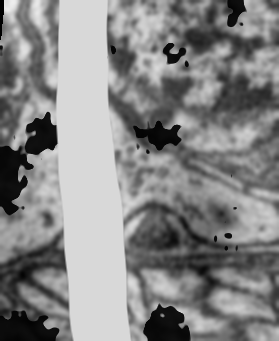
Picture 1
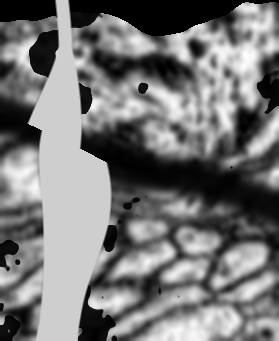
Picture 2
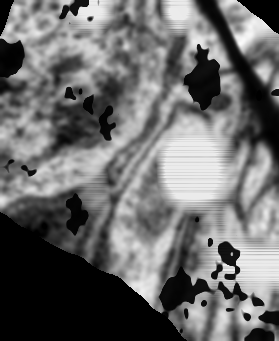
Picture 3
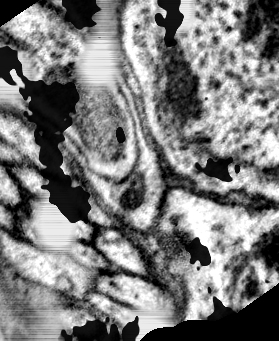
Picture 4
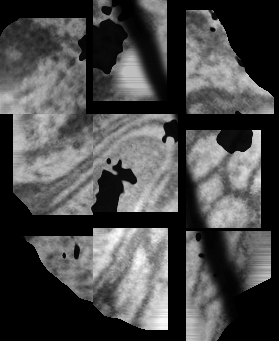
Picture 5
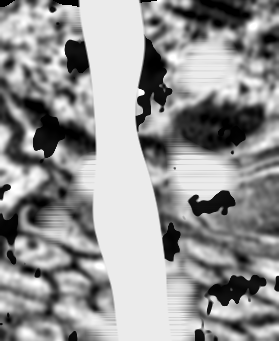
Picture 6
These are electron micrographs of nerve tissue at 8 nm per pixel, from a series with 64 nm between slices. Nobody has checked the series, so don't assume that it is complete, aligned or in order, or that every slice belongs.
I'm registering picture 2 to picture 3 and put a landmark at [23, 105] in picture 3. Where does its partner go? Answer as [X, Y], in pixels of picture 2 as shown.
[108, 93]

